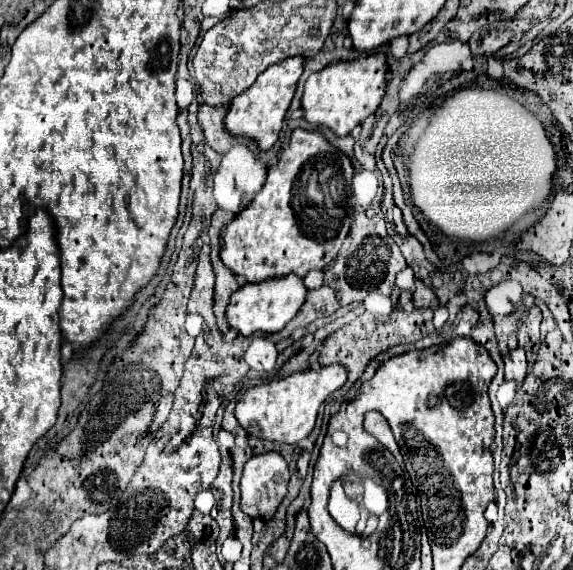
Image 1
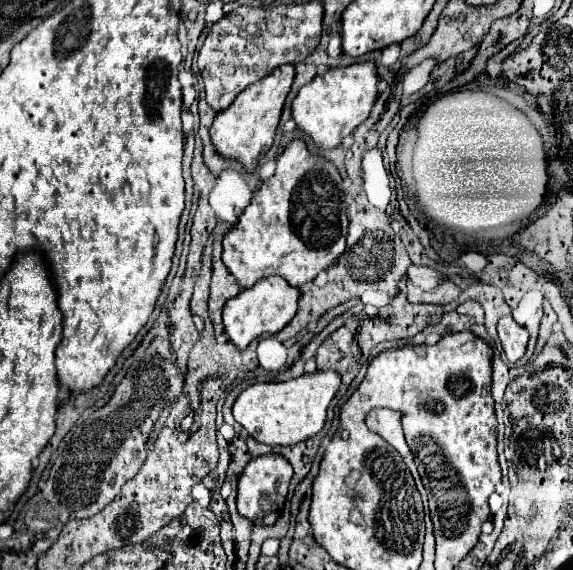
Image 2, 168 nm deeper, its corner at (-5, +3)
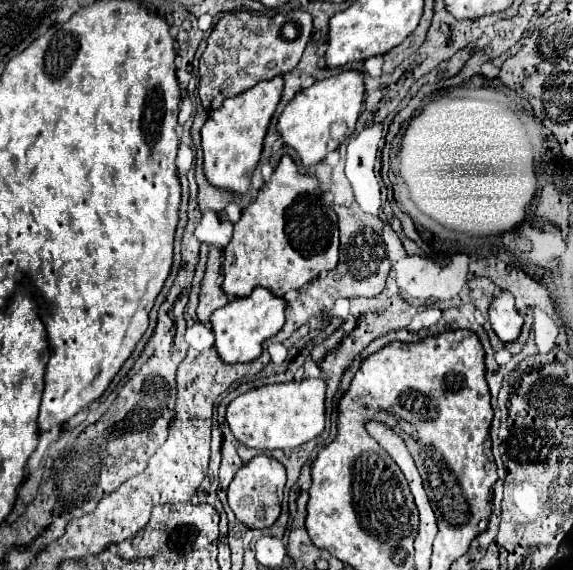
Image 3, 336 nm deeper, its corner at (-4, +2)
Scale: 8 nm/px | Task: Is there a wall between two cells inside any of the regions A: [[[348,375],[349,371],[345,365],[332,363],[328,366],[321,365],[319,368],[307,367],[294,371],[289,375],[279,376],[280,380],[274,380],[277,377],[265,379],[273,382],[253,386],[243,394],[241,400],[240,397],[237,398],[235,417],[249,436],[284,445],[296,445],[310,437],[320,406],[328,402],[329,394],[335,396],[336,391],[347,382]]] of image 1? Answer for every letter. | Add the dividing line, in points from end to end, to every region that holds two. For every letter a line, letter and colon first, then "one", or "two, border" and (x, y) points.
A: one

